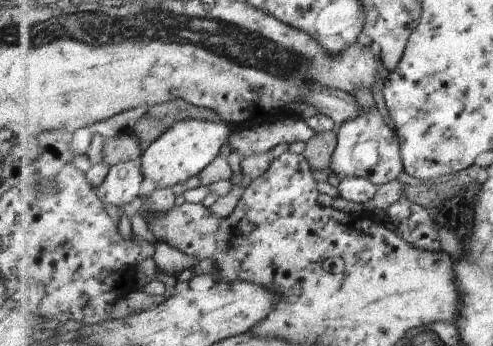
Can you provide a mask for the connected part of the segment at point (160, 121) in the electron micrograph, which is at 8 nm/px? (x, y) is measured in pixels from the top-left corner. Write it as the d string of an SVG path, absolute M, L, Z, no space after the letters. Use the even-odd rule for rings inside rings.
M176 99L153 106L136 123L133 130L140 136L142 152L173 124L184 119L220 121L221 116L215 110L193 105L184 99Z

